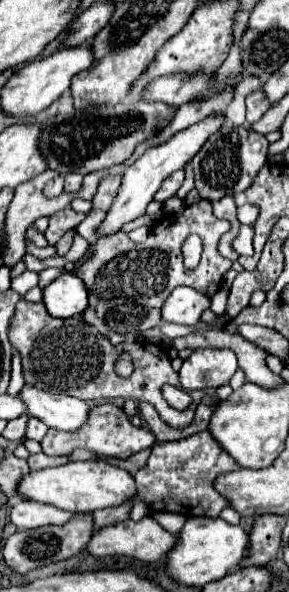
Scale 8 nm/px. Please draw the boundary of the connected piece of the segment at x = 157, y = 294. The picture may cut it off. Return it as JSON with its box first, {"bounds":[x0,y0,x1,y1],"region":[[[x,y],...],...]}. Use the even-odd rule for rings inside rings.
{"bounds":[74,201,232,345],"region":[[[200,201],[192,207],[186,207],[182,215],[166,213],[150,229],[150,235],[144,243],[132,243],[122,231],[100,239],[94,247],[94,255],[74,271],[88,289],[88,307],[84,313],[80,313],[80,319],[96,327],[106,339],[112,341],[112,345],[120,345],[122,337],[160,325],[160,305],[174,287],[196,287],[196,291],[212,297],[218,291],[224,273],[232,267],[232,261],[218,253],[218,241],[228,229],[228,221],[212,215],[210,201]],[[190,233],[196,233],[204,243],[202,261],[192,271],[184,269],[180,251],[182,241]]]}

